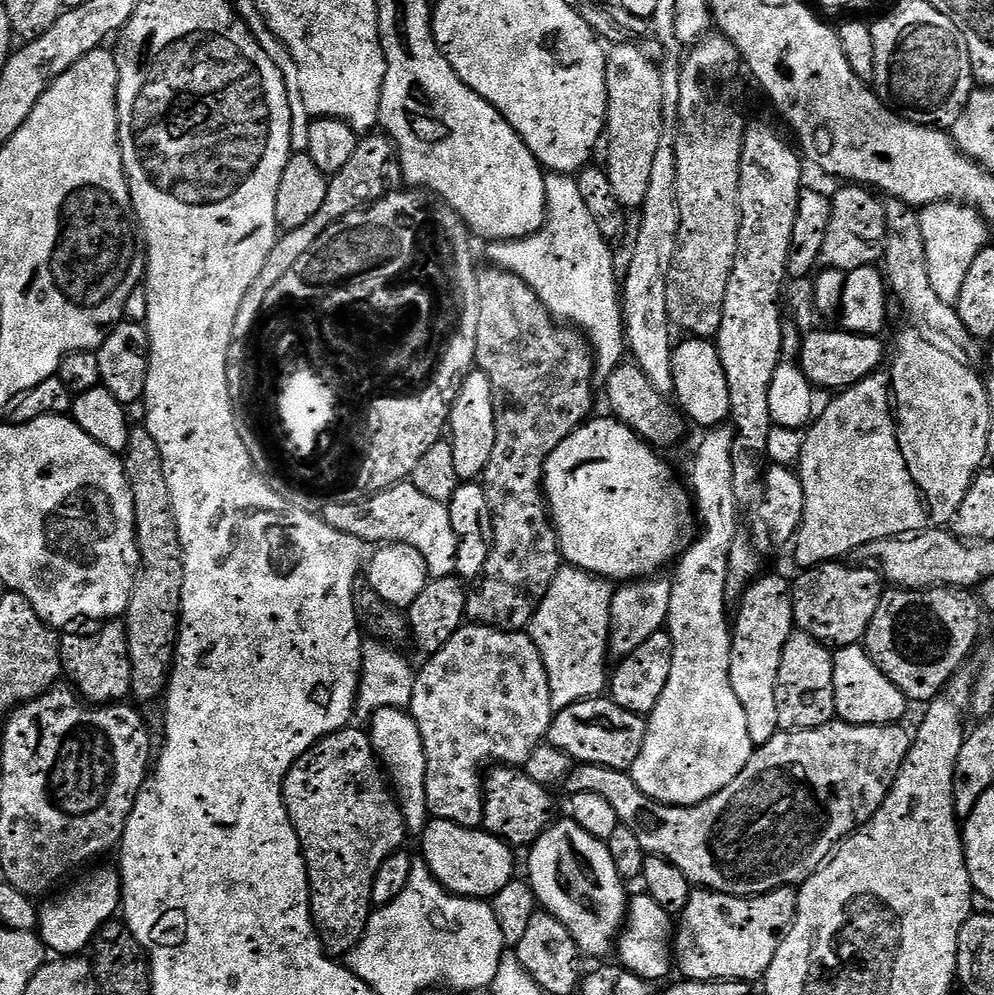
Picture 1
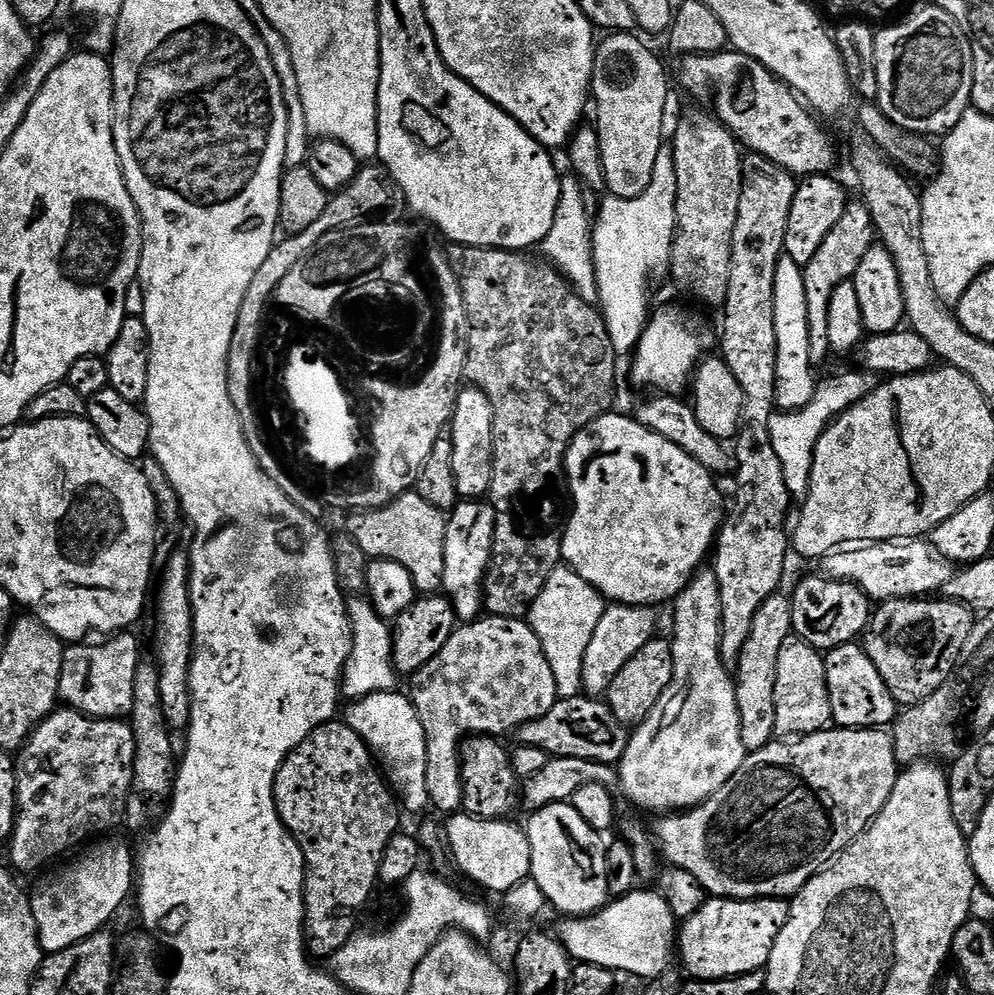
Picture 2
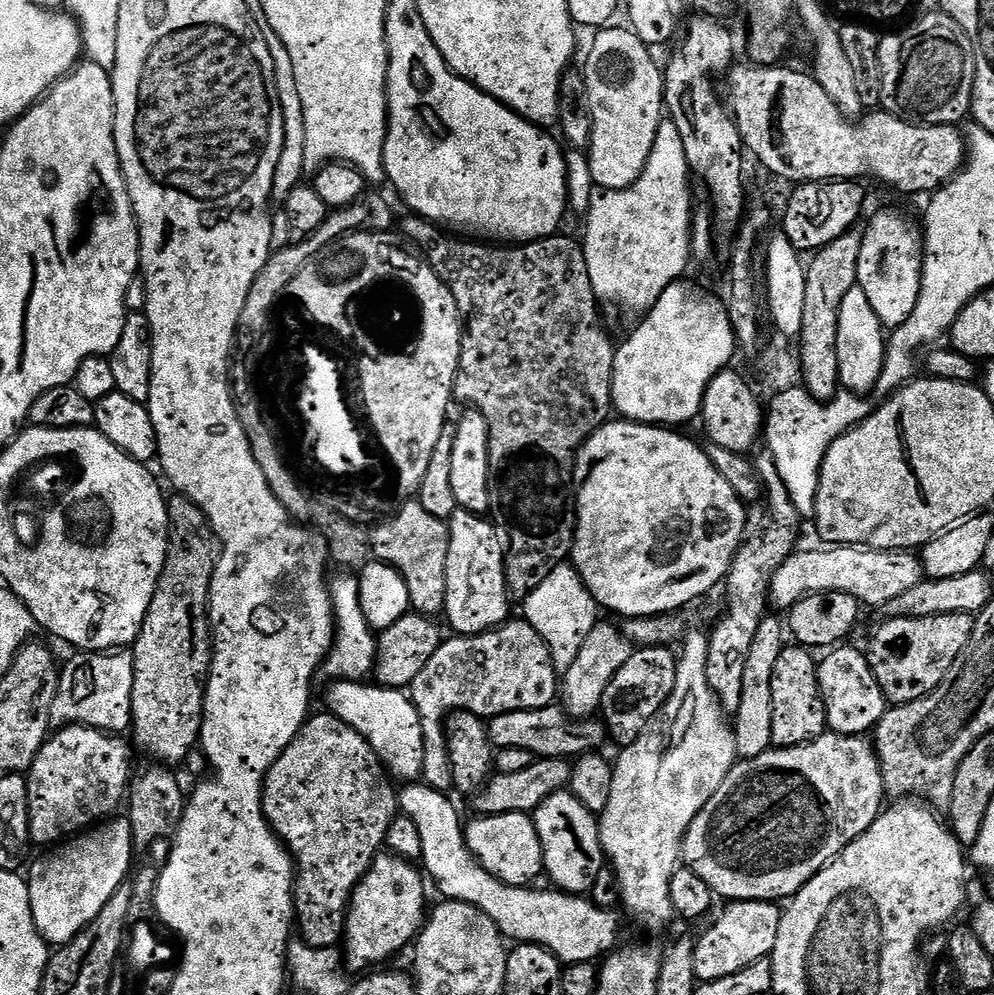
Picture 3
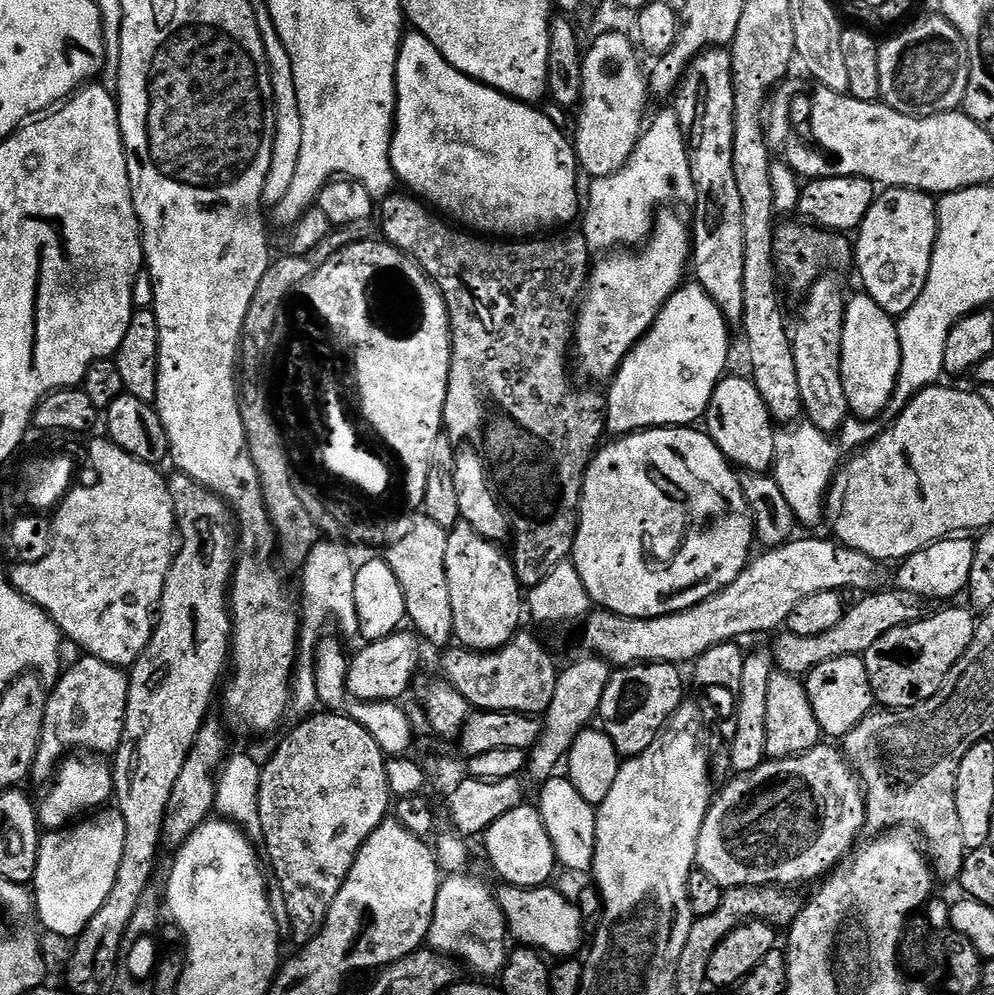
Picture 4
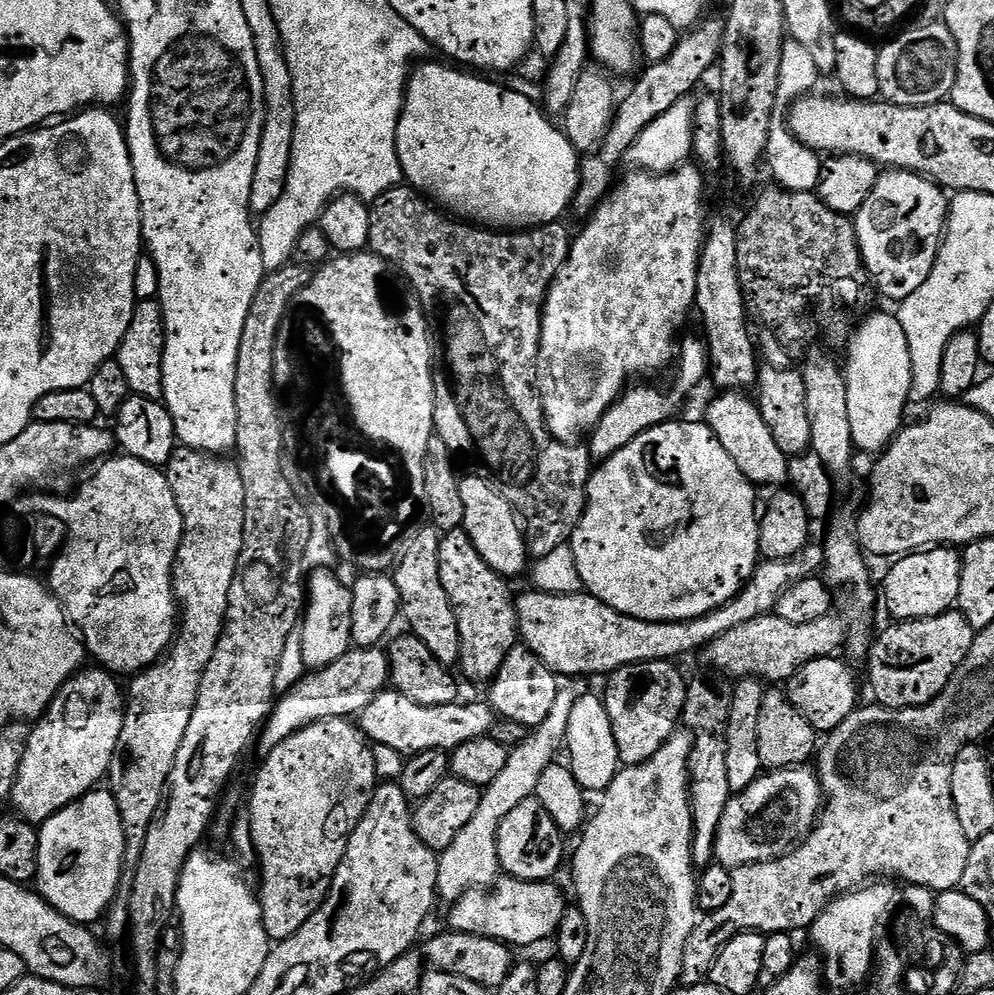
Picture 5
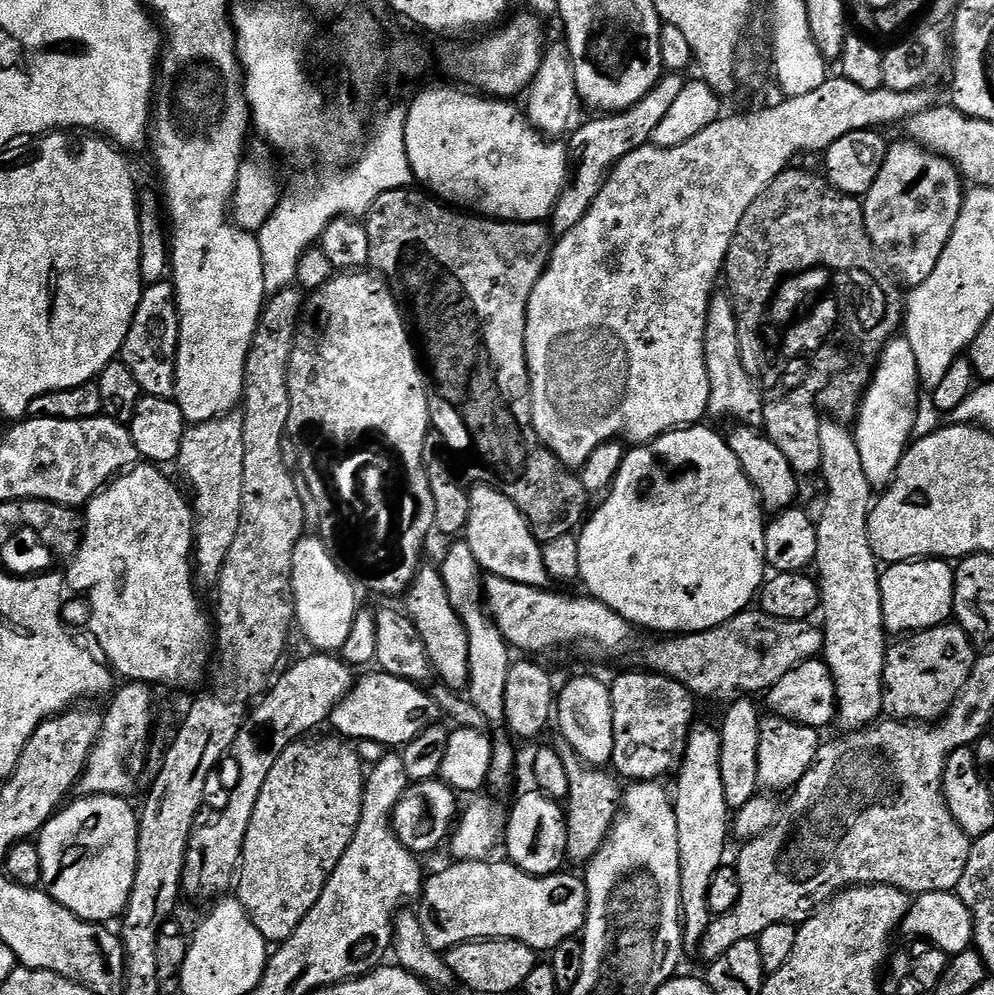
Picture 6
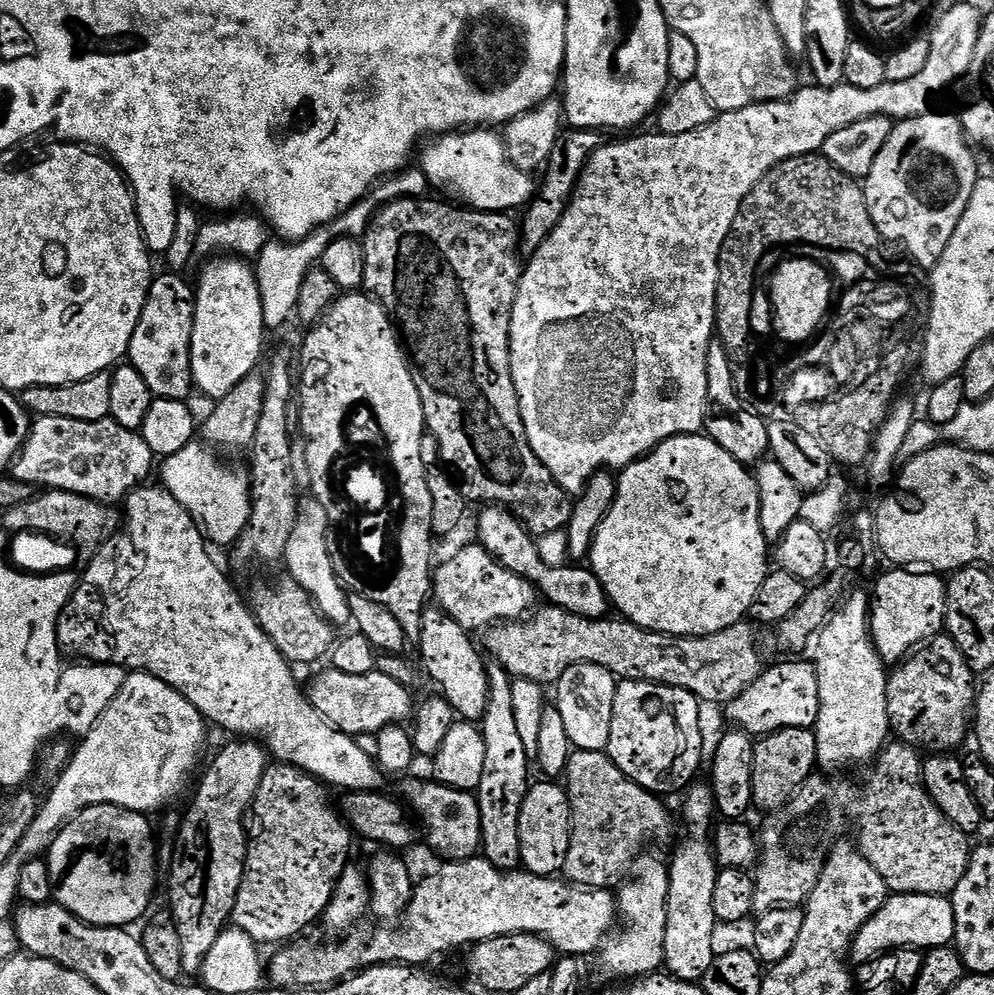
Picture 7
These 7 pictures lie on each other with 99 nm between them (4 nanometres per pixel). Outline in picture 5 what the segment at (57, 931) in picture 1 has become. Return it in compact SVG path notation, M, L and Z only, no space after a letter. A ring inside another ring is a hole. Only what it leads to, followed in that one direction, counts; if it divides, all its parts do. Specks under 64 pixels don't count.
M93 790L81 800L58 810L47 822L39 825L40 845L38 846L38 870L35 883L38 891L50 906L54 906L75 924L92 926L107 913L109 904L120 890L120 875L124 870L126 838L122 834L122 818L111 791Z

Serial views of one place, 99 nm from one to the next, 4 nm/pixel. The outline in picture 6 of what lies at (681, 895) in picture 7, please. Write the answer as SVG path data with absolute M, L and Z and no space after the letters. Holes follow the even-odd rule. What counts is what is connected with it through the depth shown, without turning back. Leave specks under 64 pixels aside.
M695 725L688 734L686 754L683 756L683 762L680 763L676 772L676 788L673 791L673 804L675 806L675 818L678 821L678 852L679 852L679 874L680 874L680 889L682 890L682 902L680 903L680 911L682 913L682 923L684 925L684 947L688 950L699 949L702 938L706 934L708 925L712 923L714 917L708 911L708 895L710 894L710 878L714 878L714 874L723 867L725 863L724 856L726 854L726 844L728 842L728 832L730 836L730 825L732 822L732 814L726 802L726 794L723 793L722 772L721 772L721 736L719 729L712 726Z

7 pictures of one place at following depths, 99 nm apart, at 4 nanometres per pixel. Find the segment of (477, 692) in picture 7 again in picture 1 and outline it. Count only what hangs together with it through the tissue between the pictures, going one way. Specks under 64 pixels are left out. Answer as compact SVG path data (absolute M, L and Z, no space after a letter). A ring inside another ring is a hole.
M401 482L376 493L366 500L356 502L337 502L326 506L322 518L334 530L342 534L350 534L354 538L363 540L368 546L387 546L390 544L404 544L407 548L413 548L424 560L424 566L428 570L429 577L433 580L446 578L456 571L456 555L458 554L458 538L454 534L454 526L450 522L448 505L442 502L434 502L434 498L426 498L422 490L418 490L411 482Z

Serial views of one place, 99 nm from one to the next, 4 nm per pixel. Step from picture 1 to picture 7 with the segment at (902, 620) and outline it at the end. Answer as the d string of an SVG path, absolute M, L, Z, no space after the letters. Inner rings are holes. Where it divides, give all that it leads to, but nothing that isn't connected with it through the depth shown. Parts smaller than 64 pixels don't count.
M933 636L923 646L915 649L907 658L891 669L888 678L888 713L890 726L895 739L901 744L910 744L917 750L925 750L932 754L948 754L964 740L964 735L970 732L970 717L974 712L977 681L972 668L966 662L962 650L947 636Z

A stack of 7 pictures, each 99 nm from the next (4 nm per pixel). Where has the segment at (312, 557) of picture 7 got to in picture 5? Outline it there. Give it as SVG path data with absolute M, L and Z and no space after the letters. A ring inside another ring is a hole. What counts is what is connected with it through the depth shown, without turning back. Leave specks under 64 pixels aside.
M332 570L313 571L306 580L306 607L302 613L302 658L308 670L338 662L353 647L352 590Z

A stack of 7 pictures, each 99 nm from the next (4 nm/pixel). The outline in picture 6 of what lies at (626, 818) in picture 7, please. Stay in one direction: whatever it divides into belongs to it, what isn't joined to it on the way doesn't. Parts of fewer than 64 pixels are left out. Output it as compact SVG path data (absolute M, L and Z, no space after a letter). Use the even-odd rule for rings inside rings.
M559 732L555 733L550 740L564 765L566 766L566 778L570 778L570 793L578 794L584 792L584 804L569 803L566 808L566 819L568 821L568 860L571 863L587 865L598 854L598 850L604 845L612 826L616 822L618 809L622 804L622 788L616 785L615 775L607 776L607 771L596 766L589 766L576 755L576 751L566 738Z

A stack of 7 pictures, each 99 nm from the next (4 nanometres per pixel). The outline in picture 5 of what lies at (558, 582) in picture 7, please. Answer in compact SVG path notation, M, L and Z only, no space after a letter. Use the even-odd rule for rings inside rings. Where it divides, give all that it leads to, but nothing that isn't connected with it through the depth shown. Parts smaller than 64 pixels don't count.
M479 474L468 477L465 475L460 481L460 489L462 507L466 509L463 530L470 542L474 542L474 550L482 554L482 562L486 562L490 570L505 578L520 576L523 572L525 575L530 564L528 545L524 543L523 527L512 511L510 502L506 502L506 498L502 498L502 494Z

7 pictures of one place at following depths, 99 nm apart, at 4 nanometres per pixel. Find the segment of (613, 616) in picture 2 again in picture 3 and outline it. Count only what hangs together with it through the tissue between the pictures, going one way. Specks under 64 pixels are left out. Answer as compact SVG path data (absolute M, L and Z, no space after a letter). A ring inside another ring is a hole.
M597 622L594 630L582 642L582 650L578 650L578 658L566 669L562 676L562 701L563 707L569 716L573 718L588 718L593 715L592 712L601 707L604 703L604 691L606 686L622 670L622 666L631 658L634 651L634 645L623 631L620 632L612 624Z

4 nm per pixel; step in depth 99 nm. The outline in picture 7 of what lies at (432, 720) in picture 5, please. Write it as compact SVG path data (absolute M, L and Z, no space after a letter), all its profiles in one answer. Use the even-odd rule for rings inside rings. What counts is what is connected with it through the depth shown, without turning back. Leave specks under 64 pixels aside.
M331 666L325 668L325 672L320 672L313 678L309 688L307 685L306 695L314 710L318 710L318 714L325 716L330 724L345 732L346 735L357 737L362 734L375 734L381 732L387 724L399 724L413 715L413 693L392 678L386 677L385 674L378 671L370 674L342 674L342 670L337 668Z

